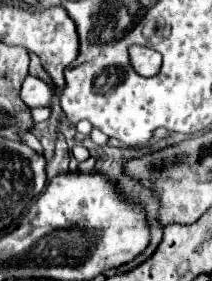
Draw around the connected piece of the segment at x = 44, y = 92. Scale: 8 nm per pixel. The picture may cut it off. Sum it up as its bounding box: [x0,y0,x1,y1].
[20,76,56,108]

